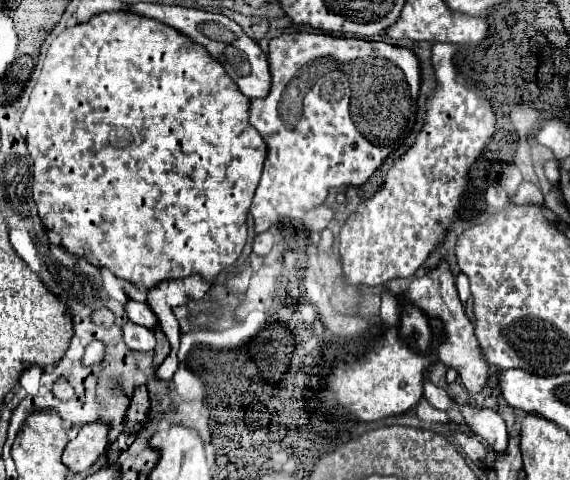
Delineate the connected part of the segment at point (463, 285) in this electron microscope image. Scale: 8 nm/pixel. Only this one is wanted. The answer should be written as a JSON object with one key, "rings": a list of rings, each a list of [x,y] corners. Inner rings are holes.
{"rings":[[[459,273],[457,277],[455,277],[455,285],[457,285],[457,291],[459,291],[459,297],[461,297],[461,301],[465,303],[467,299],[469,299],[469,279],[465,277],[465,273]]]}

